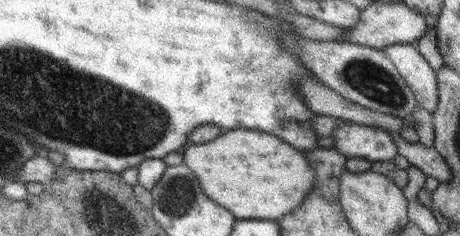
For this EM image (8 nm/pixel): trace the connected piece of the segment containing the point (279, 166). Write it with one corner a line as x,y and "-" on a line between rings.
251,129
226,130
213,142
205,144
191,142
183,150
183,154
186,164
199,175
207,195
215,202
219,202
219,205
231,210
237,220
255,218
279,220
303,204
302,200
309,194
315,182
315,171
309,166
305,154
266,130
263,132

